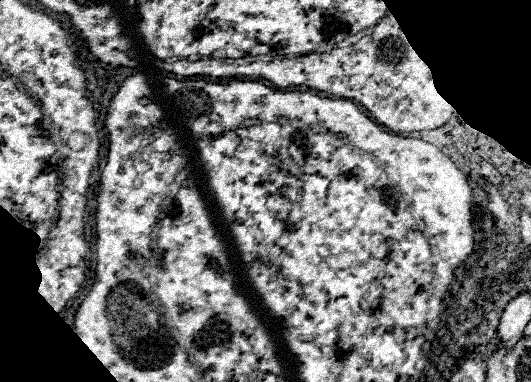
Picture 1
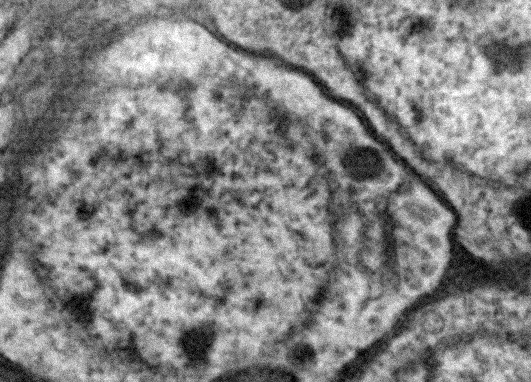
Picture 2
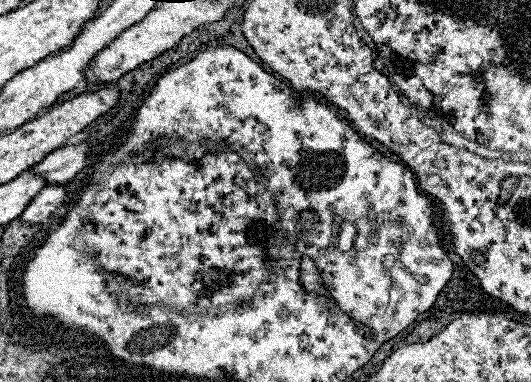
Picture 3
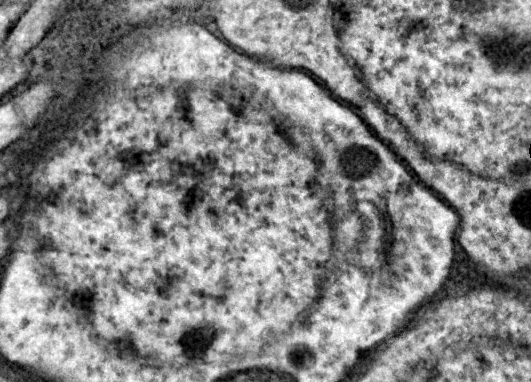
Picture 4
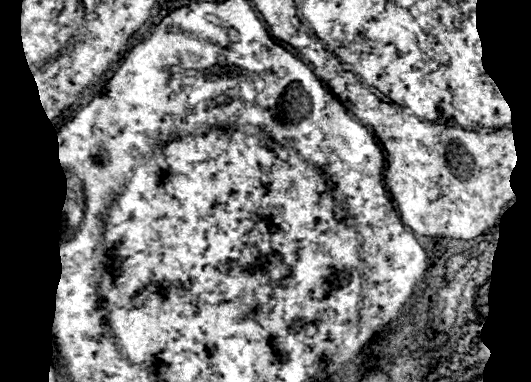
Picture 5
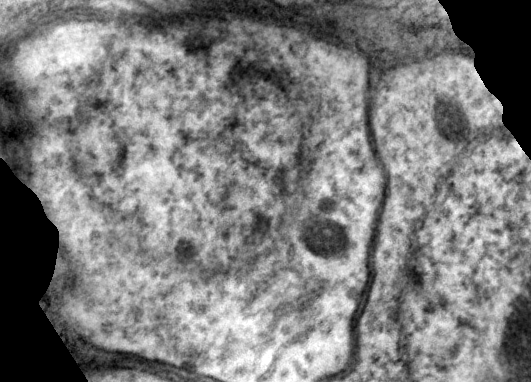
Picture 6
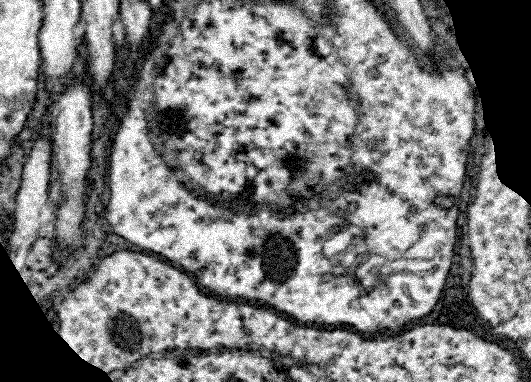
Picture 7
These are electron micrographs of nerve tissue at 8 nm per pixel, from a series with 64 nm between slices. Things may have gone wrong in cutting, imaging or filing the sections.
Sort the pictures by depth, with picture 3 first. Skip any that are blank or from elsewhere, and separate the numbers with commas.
3, 7, 6, 5, 4, 2, 1

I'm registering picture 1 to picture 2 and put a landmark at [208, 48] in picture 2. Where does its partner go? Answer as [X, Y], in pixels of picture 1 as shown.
[398, 149]

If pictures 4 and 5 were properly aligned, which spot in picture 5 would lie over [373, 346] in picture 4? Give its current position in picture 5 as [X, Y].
[110, 83]

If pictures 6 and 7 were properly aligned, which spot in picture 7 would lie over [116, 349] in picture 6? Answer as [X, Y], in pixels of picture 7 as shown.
[472, 125]

